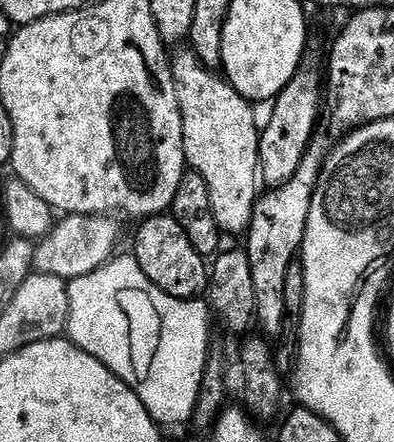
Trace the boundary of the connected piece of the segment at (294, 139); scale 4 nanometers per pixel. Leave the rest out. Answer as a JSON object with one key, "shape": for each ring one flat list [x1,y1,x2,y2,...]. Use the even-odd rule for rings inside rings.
{"shape":[[304,56,295,77,273,99,271,114,259,130,259,172,268,186,283,185,297,171,311,141,313,111,321,99,321,61],[311,141,311,142,310,142]]}

